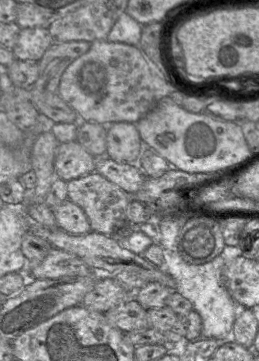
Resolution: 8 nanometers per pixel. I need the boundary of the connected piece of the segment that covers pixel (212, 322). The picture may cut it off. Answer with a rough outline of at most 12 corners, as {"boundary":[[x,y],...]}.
{"boundary":[[184,216],[158,218],[166,273],[201,317],[200,338],[231,336],[239,306],[223,270],[238,247],[208,263],[177,251]]}

